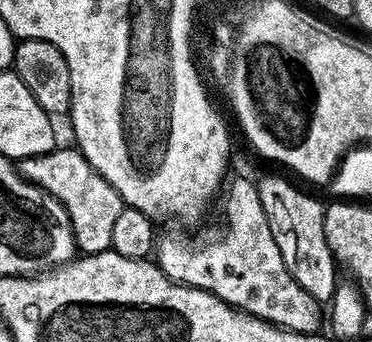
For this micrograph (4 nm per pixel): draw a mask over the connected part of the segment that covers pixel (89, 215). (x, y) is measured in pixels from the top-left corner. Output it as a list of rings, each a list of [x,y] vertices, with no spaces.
[[[54,147],[51,152],[43,155],[20,158],[16,162],[17,171],[59,202],[69,216],[73,238],[77,240],[77,248],[82,254],[106,252],[111,243],[111,234],[115,232],[115,219],[123,207],[122,199],[115,187],[111,187],[111,183],[107,183],[107,179],[103,179],[103,175],[99,175],[91,163],[87,163],[80,149],[61,148]]]

